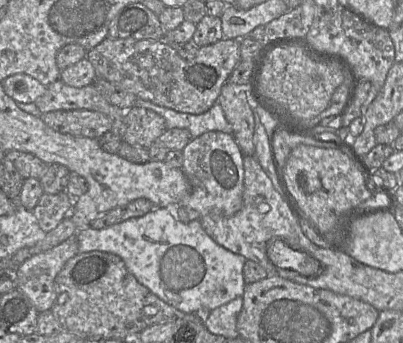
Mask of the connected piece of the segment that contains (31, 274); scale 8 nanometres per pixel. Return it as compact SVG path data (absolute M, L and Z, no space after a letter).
M76 236L70 237L52 249L33 255L16 268L17 288L30 300L35 309L40 313L50 310L56 301L55 278L65 263L78 254Z

